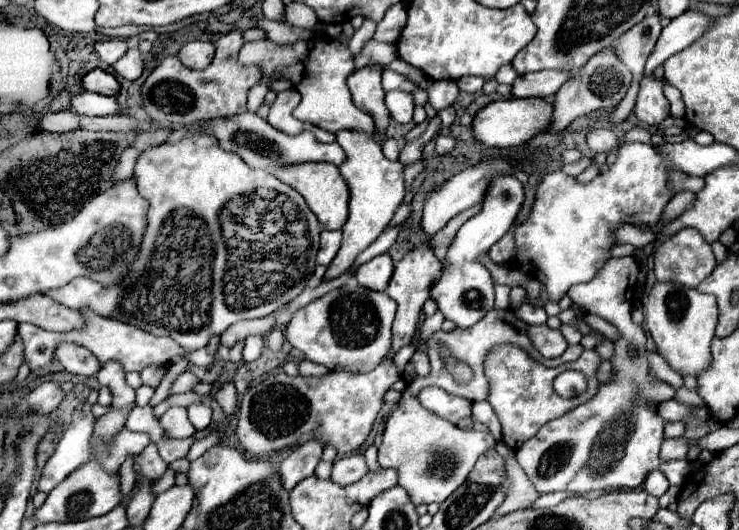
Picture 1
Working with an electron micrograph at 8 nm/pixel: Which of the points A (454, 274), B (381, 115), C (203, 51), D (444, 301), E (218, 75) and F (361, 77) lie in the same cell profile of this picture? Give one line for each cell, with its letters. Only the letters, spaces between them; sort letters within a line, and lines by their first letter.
A D
B F
C
E

